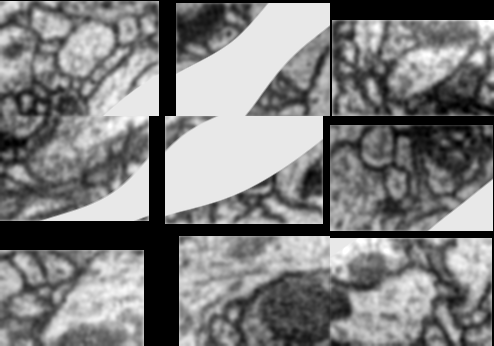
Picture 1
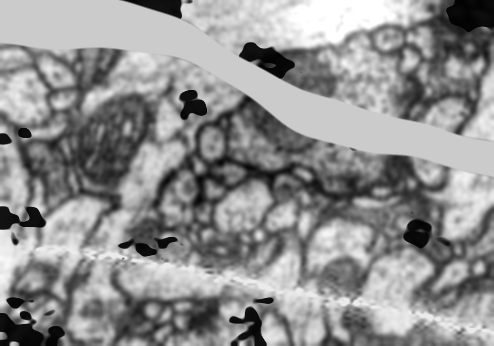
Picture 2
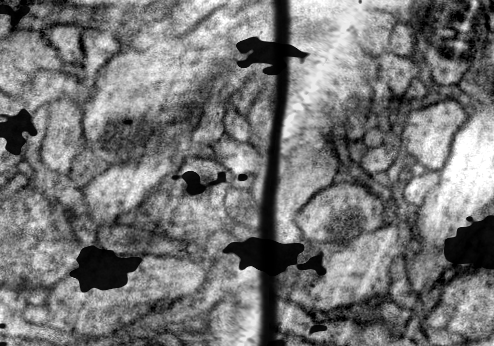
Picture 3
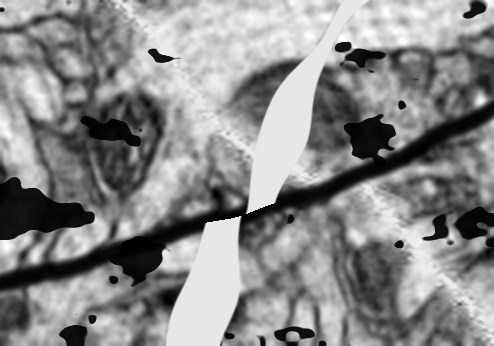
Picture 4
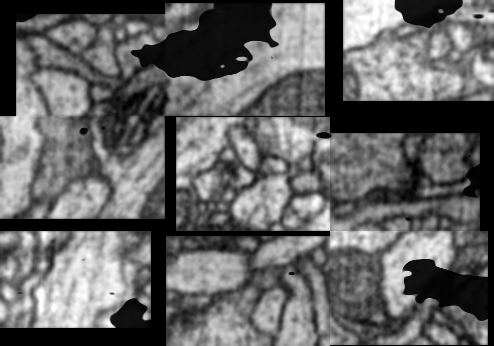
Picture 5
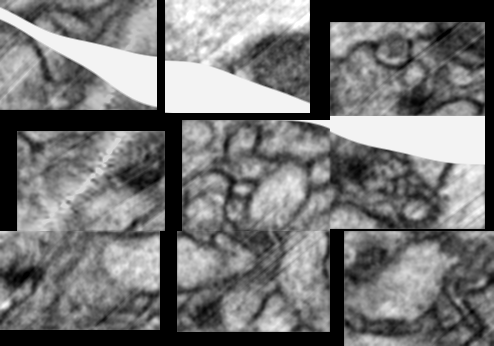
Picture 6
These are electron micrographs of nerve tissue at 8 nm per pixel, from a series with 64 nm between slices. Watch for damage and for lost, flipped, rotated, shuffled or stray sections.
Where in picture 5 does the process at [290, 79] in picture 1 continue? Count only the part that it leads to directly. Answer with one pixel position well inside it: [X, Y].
[443, 159]

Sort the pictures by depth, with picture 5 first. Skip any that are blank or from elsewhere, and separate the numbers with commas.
5, 4, 2, 6, 1, 3

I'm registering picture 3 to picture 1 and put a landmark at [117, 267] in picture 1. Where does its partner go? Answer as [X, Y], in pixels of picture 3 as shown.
[165, 45]

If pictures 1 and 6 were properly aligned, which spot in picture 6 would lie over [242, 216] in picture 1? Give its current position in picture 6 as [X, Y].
[252, 318]

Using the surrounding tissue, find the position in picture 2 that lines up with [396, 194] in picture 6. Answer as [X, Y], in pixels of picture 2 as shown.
[390, 201]

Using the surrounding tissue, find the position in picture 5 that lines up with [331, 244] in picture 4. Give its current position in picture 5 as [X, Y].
[313, 253]

